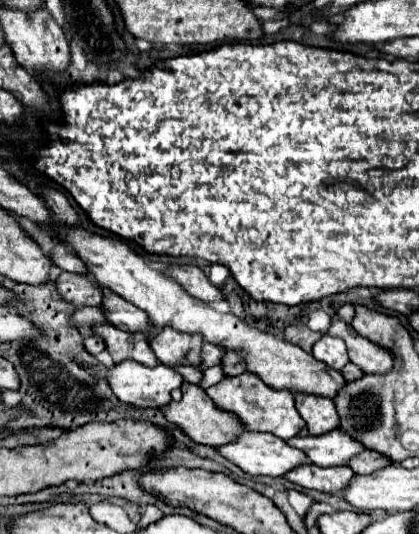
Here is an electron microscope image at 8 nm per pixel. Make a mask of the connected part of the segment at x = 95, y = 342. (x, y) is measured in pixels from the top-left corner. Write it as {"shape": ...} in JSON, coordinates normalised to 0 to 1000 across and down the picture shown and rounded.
{"shape":[[[220,627],[220,631],[200,635],[200,650],[205,650],[220,665],[234,665],[239,657],[248,657],[248,654],[253,654],[248,635],[243,635],[243,631],[234,631],[234,627]]]}

